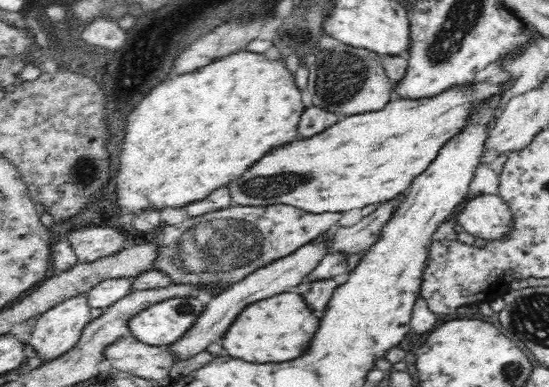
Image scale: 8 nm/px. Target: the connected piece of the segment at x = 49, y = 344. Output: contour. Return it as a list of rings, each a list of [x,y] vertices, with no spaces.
[[[86,293],[73,298],[67,298],[57,303],[47,312],[37,317],[35,330],[33,330],[33,349],[43,354],[44,361],[51,361],[66,354],[69,349],[74,348],[81,339],[85,326],[92,321],[91,308],[88,305]]]

